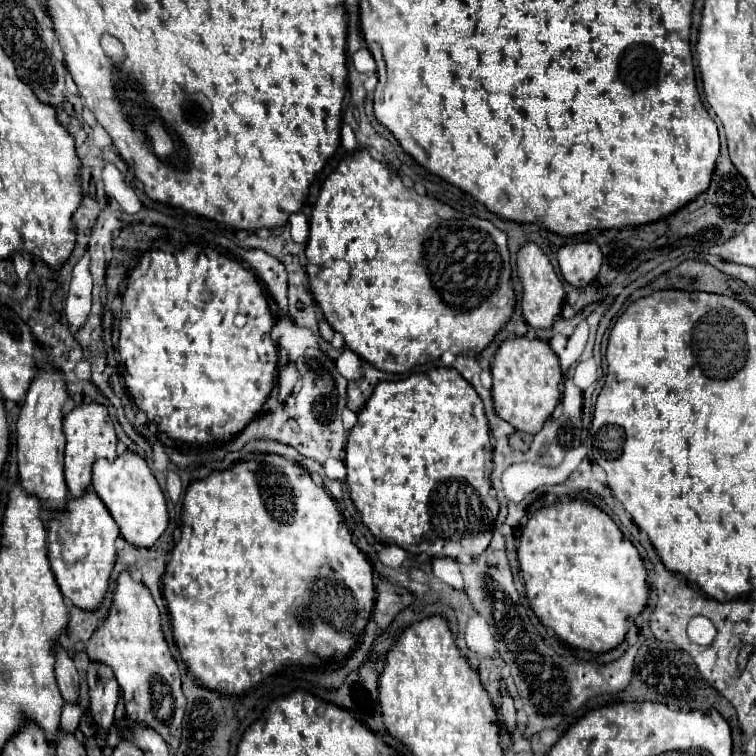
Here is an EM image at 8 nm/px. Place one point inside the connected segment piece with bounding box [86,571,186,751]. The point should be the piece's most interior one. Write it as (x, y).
(130, 640)

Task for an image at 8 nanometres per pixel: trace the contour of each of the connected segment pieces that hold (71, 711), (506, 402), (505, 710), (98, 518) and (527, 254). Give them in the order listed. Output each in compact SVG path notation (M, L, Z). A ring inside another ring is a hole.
M64 703L64 709L62 709L62 723L60 723L60 729L64 733L70 733L74 735L74 731L78 729L78 721L82 717L82 709L78 705L72 705L72 703Z
M516 337L504 341L492 361L492 379L492 397L498 417L508 421L514 429L530 435L542 429L562 397L562 373L558 357L550 345L540 339Z
M508 693L502 695L502 715L504 715L508 731L514 731L514 727L516 727L516 709L514 709L514 701Z
M86 491L82 499L68 499L68 511L58 513L48 523L48 559L60 593L74 607L82 611L96 611L108 591L108 581L112 567L116 563L116 539L118 527L108 515L104 503L94 491Z
M528 243L518 253L518 277L522 283L522 315L526 323L534 329L552 329L554 321L560 317L564 307L564 285L560 283L558 275L554 273L552 263L548 257L540 251L538 245Z

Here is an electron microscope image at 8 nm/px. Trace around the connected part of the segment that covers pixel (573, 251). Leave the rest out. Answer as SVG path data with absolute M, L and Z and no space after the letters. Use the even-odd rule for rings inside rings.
M576 241L558 249L558 265L562 277L572 287L586 287L600 271L602 251L592 241Z

